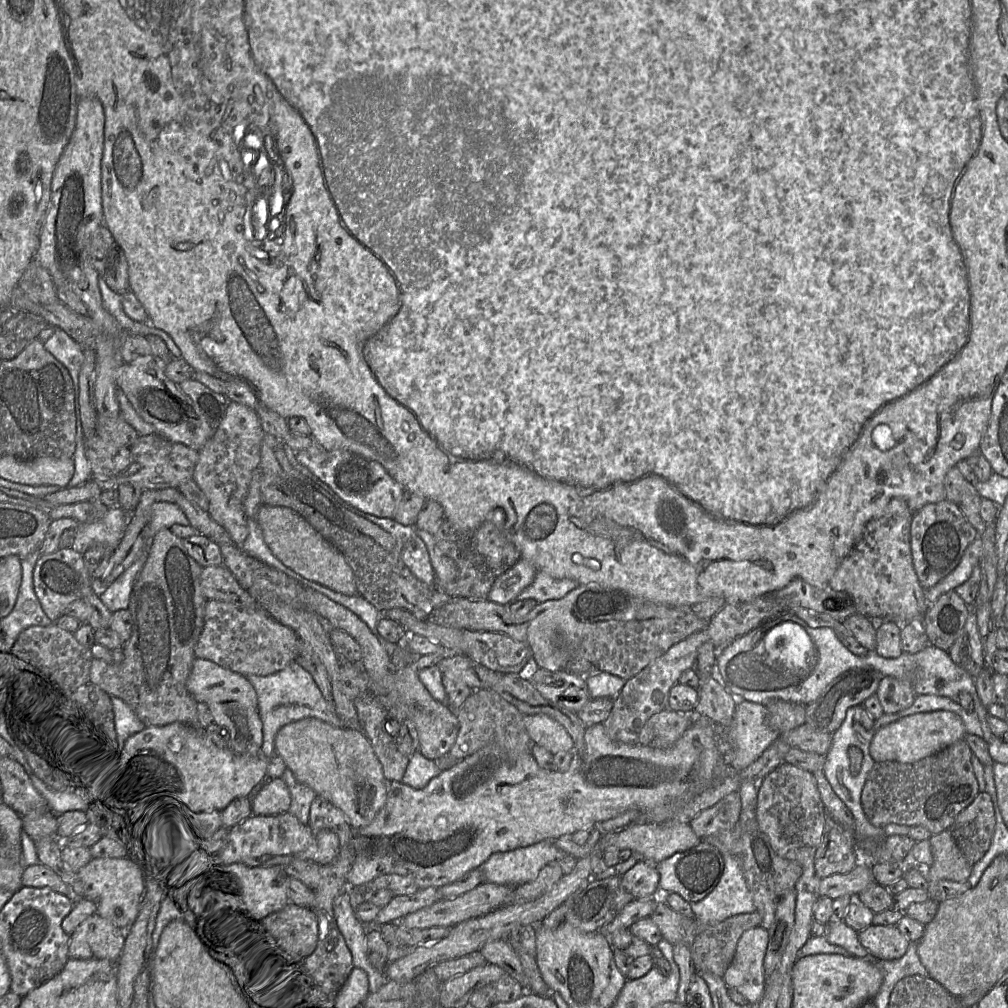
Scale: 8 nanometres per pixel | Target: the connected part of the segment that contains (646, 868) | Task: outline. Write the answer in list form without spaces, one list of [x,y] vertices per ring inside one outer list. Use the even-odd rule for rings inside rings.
[[[640,860],[621,877],[623,887],[634,899],[648,899],[659,893],[660,875],[654,863]]]

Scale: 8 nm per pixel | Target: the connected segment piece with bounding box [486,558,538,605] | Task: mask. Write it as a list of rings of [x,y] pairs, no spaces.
[[[519,559],[511,568],[501,574],[493,583],[487,599],[508,605],[535,579],[538,570],[524,559]]]

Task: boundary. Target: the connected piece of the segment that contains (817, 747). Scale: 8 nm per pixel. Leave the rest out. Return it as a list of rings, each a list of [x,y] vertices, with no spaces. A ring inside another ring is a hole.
[[[802,724],[780,734],[780,739],[784,740],[791,747],[825,755],[832,744],[832,733],[817,731],[807,724]]]

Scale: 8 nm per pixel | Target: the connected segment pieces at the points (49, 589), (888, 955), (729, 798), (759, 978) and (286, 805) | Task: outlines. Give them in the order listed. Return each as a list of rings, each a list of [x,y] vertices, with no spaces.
[[[72,547],[62,548],[51,554],[42,554],[33,570],[33,587],[41,607],[49,619],[55,622],[65,608],[84,597],[89,587],[95,586],[84,564],[83,555]]]
[[[870,925],[858,933],[858,940],[872,959],[888,961],[901,958],[909,945],[896,926]]]
[[[739,791],[732,792],[713,806],[702,810],[689,825],[700,839],[732,828],[739,820],[741,797]]]
[[[758,926],[745,931],[723,976],[727,987],[742,994],[751,1006],[757,1007],[764,994],[764,958],[768,941],[768,930],[765,928]]]
[[[282,778],[266,779],[251,801],[252,815],[268,816],[287,812],[291,805],[288,786]]]

